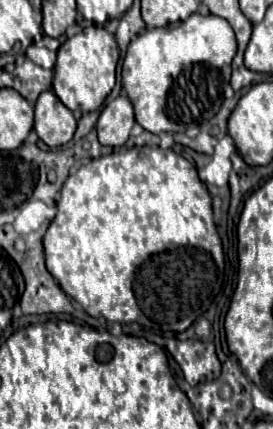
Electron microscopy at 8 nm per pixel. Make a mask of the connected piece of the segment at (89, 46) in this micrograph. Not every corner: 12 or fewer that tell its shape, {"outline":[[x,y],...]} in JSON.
{"outline":[[84,29],[58,49],[52,89],[70,111],[102,107],[120,51]]}

